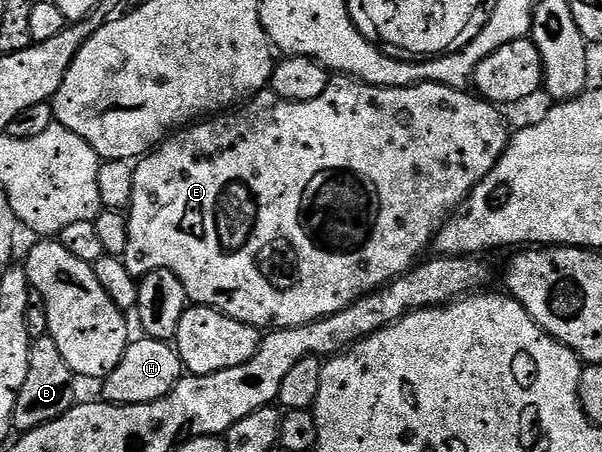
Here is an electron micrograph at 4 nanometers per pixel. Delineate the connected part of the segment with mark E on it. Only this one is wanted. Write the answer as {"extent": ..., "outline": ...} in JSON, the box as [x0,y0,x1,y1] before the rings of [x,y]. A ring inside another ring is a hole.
{"extent":[122,76,510,330],"outline":[[[336,76],[329,81],[326,92],[314,100],[291,102],[265,88],[231,112],[220,112],[207,120],[177,129],[135,163],[132,204],[126,210],[128,239],[122,249],[126,268],[137,280],[151,270],[174,272],[186,288],[189,303],[213,306],[231,318],[268,330],[319,322],[321,318],[352,305],[365,294],[379,291],[421,261],[420,253],[431,244],[432,238],[434,242],[453,211],[492,171],[508,147],[510,130],[504,127],[504,118],[496,111],[499,109],[475,93],[464,93],[468,92],[437,82],[422,82],[415,86],[372,86],[351,76]]]}

